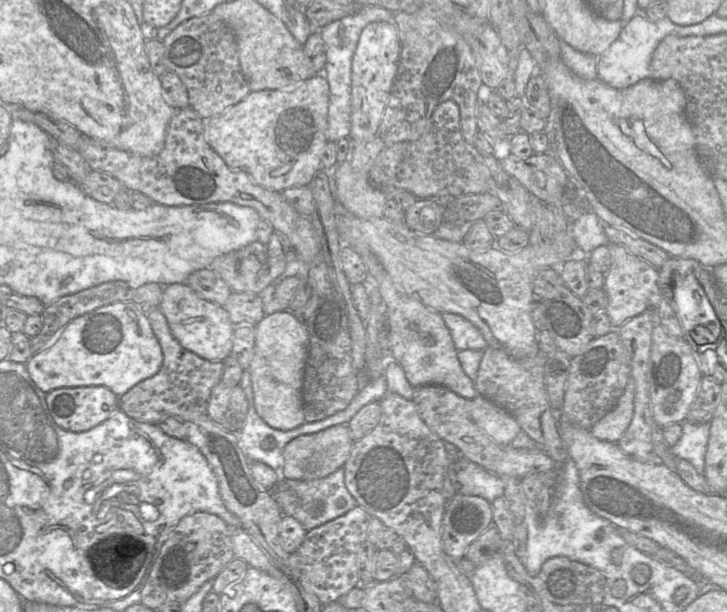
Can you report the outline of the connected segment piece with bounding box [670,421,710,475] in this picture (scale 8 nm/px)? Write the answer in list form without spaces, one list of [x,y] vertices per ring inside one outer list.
[[[684,421],[681,425],[682,435],[670,451],[676,459],[687,460],[698,473],[704,475],[710,423],[695,424]]]

